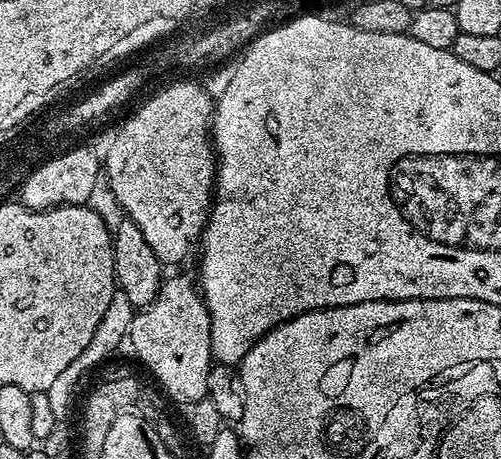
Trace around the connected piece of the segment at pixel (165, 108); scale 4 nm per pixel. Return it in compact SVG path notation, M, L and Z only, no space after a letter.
M179 78L176 84L171 84L168 88L160 90L156 96L151 96L123 125L119 128L119 133L111 140L111 145L105 152L105 176L107 172L107 184L111 187L110 195L119 203L120 209L125 213L126 219L137 222L137 227L141 229L141 234L153 246L153 254L165 266L179 264L191 252L191 247L196 247L197 241L203 235L203 227L207 225L207 214L211 211L213 203L213 193L215 191L215 150L211 142L211 114L213 111L213 96L210 96L199 84L190 84L189 79Z

